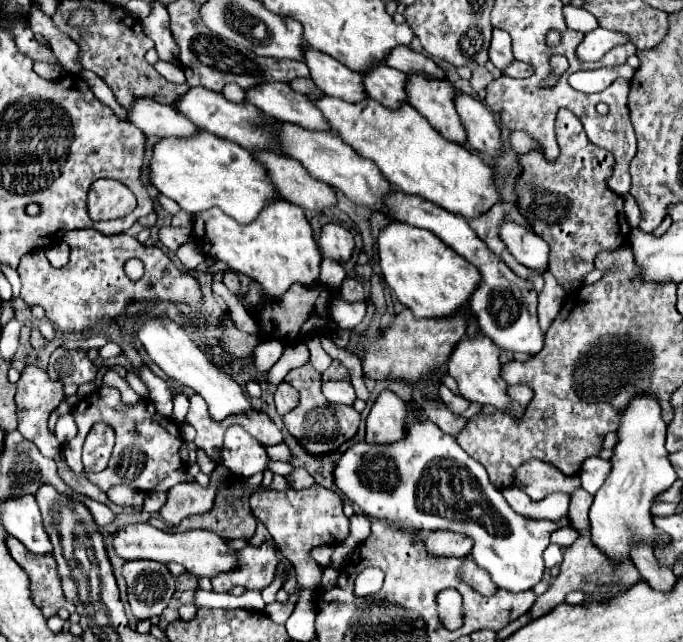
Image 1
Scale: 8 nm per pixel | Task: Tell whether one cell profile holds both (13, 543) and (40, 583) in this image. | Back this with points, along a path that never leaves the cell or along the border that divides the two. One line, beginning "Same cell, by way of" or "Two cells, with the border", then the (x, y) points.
Same cell, by way of (26, 561)

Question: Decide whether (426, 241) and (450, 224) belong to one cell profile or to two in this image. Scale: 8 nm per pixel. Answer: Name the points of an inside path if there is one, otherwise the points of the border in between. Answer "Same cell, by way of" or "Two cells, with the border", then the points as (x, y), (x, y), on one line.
Two cells, with the border (397, 220), (430, 230), (443, 240), (447, 246), (453, 248), (459, 256), (465, 258), (467, 262), (474, 264), (479, 271)

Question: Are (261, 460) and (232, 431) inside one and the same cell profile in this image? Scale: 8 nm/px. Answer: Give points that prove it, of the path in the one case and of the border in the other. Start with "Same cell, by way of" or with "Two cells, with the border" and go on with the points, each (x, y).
Same cell, by way of (259, 461), (244, 437)

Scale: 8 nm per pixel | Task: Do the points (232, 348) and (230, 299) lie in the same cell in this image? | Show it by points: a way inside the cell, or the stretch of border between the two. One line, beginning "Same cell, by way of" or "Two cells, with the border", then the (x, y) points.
Two cells, with the border (228, 316), (232, 318), (232, 320), (236, 324), (236, 327), (241, 332), (246, 332), (246, 334), (252, 335), (261, 335)

